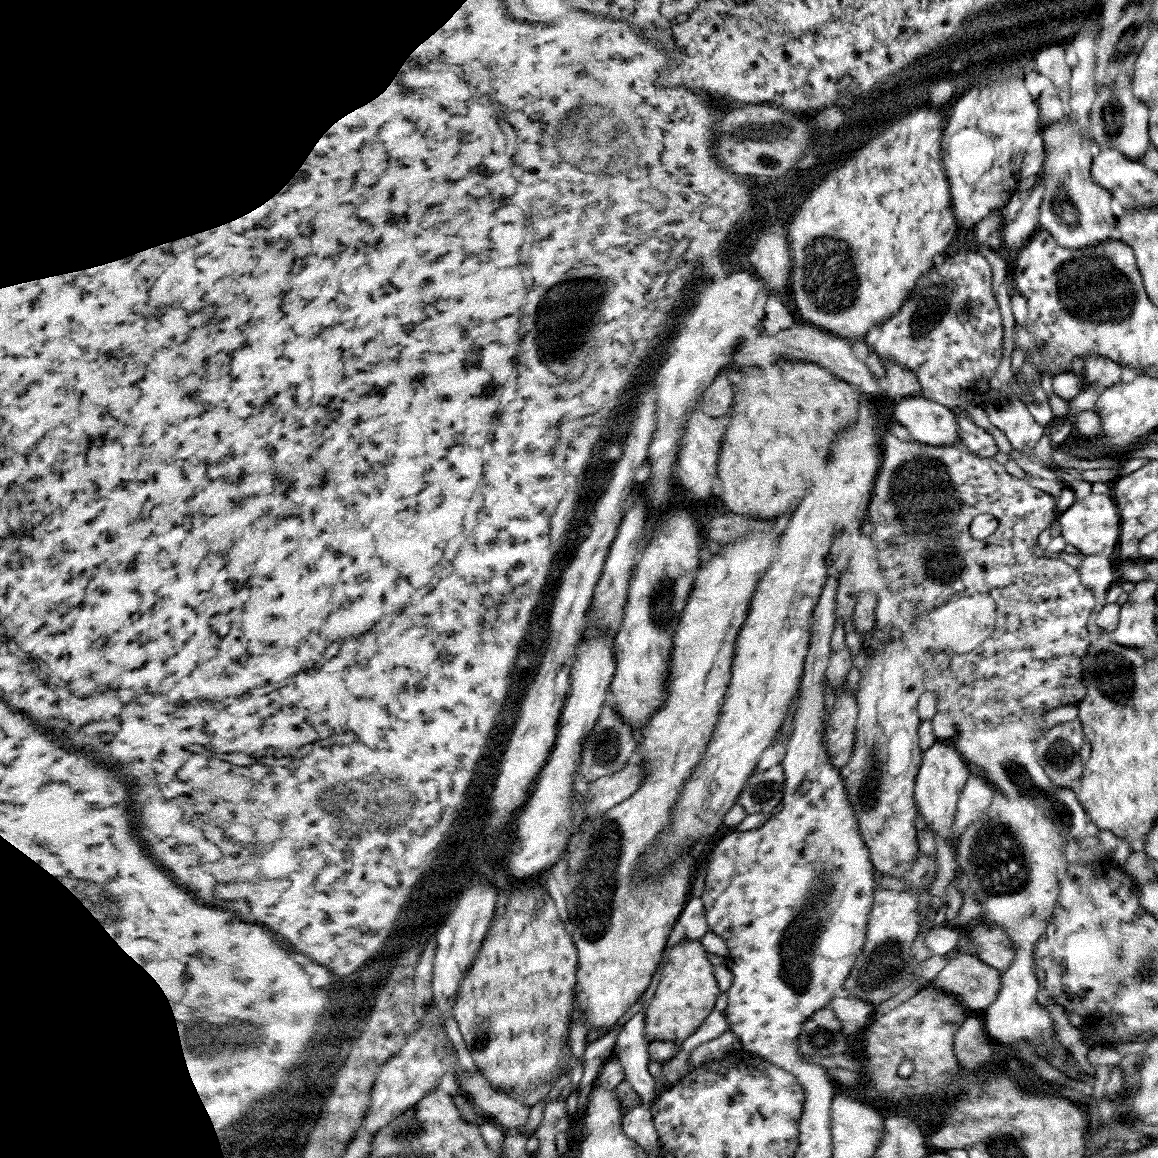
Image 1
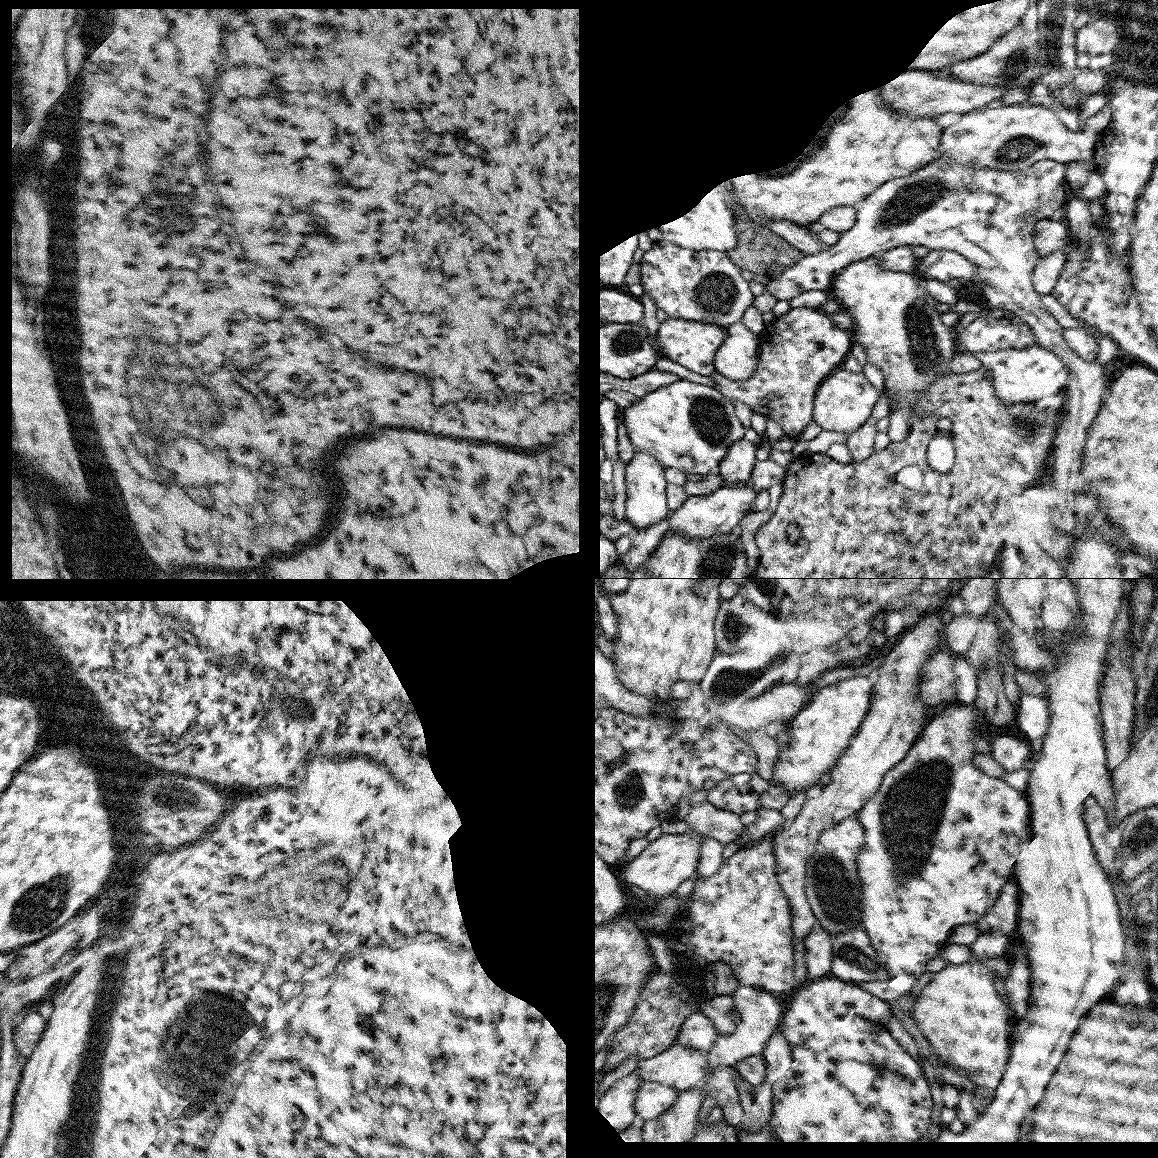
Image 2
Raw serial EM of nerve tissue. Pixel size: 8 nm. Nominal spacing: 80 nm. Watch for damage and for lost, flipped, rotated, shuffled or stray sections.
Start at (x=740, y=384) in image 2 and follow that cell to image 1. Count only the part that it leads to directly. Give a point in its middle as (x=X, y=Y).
(x=1151, y=497)

